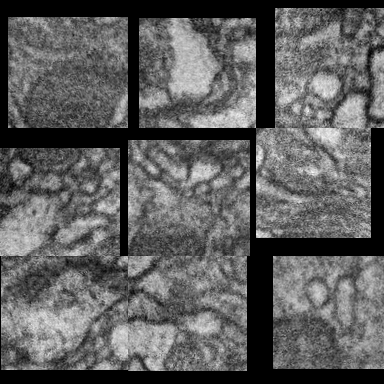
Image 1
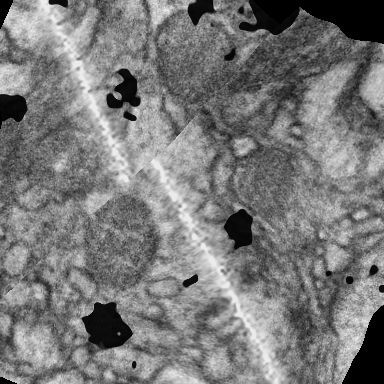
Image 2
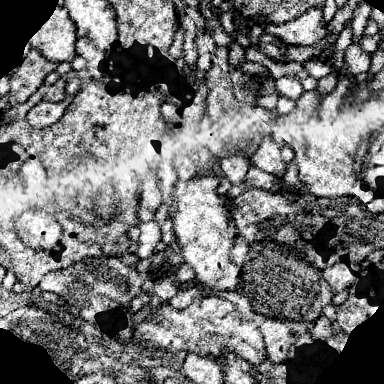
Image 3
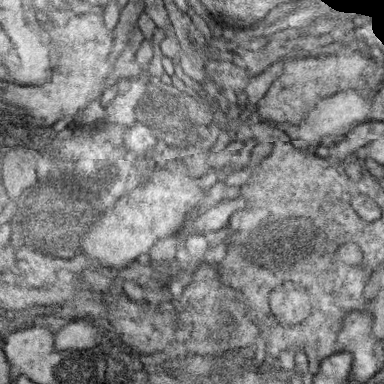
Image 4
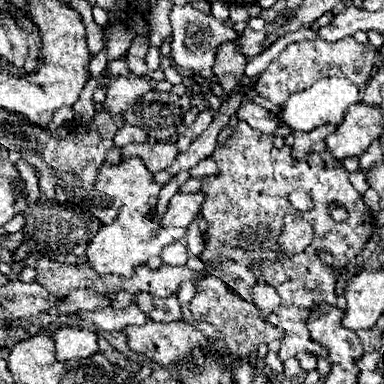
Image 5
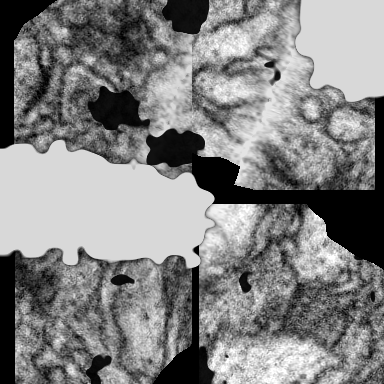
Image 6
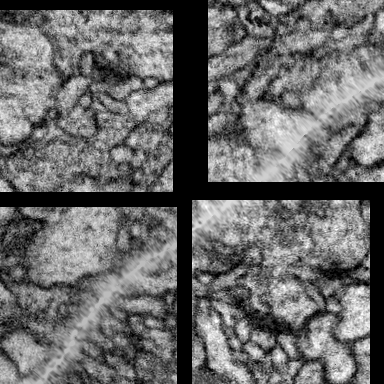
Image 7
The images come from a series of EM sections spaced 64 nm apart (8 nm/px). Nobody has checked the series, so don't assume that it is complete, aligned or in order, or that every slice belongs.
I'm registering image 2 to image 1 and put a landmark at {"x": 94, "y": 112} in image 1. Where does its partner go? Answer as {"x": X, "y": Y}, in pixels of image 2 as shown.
{"x": 181, "y": 82}

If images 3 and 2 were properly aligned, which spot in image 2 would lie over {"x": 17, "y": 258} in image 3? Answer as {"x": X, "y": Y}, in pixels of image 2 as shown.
{"x": 19, "y": 241}

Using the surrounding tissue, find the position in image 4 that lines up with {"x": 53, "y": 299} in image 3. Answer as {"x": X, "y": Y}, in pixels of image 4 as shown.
{"x": 242, "y": 353}

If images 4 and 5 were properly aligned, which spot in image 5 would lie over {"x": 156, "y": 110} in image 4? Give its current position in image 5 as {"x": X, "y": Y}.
{"x": 146, "y": 109}

